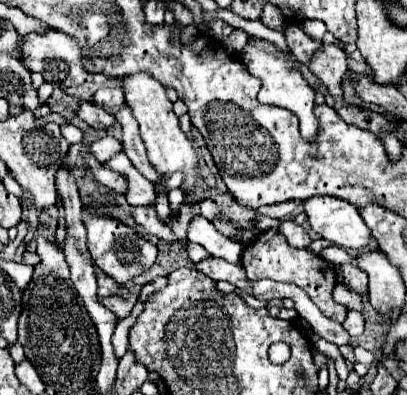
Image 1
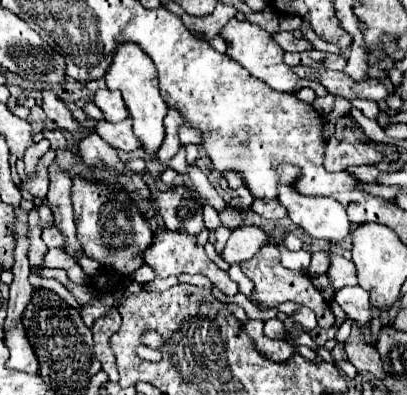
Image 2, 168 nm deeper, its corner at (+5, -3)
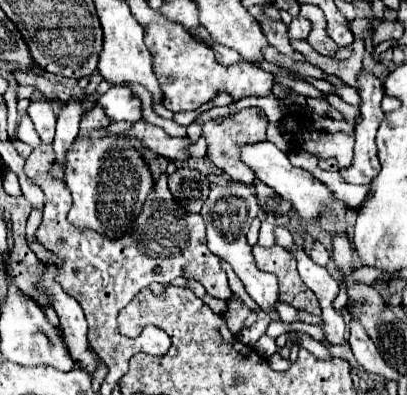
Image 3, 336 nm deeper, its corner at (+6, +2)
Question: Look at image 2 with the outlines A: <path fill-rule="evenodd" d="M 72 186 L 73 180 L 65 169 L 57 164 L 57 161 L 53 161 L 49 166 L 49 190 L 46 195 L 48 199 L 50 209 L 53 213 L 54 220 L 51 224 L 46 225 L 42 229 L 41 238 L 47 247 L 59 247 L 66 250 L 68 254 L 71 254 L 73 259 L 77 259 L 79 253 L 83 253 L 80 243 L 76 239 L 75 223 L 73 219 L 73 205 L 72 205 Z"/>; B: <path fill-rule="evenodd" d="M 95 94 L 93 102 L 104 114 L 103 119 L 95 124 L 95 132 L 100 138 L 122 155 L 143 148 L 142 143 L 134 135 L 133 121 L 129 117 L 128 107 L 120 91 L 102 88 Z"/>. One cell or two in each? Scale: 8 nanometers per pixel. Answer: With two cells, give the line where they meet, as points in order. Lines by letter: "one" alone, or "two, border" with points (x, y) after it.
A: two, border (54, 220), (65, 236), (64, 248)
B: two, border (128, 117), (117, 122), (105, 121), (103, 118)

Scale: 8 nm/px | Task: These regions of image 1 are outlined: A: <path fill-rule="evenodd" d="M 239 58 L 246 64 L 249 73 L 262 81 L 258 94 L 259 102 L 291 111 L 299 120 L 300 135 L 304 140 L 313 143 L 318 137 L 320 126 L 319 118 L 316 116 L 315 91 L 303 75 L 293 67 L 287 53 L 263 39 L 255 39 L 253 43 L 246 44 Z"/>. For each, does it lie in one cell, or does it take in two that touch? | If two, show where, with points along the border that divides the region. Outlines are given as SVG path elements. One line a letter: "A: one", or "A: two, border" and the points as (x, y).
A: one

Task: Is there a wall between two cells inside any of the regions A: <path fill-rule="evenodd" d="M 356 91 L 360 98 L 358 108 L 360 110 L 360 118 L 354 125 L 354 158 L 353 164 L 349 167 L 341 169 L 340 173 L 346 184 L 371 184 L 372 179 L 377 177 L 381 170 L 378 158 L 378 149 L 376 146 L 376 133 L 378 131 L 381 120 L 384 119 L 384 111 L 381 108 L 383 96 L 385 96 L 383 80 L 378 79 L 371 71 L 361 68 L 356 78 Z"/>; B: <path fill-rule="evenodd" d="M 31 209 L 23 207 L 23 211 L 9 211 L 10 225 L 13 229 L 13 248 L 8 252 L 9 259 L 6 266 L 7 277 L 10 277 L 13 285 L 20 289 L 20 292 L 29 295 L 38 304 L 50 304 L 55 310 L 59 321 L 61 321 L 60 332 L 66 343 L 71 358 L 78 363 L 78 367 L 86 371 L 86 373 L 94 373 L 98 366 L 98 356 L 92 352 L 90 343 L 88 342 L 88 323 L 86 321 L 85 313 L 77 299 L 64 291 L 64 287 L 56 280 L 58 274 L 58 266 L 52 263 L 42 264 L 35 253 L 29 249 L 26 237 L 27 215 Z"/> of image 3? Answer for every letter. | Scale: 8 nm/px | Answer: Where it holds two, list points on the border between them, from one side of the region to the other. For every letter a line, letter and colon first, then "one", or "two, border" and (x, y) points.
A: one
B: two, border (42, 264), (35, 287), (50, 303)

